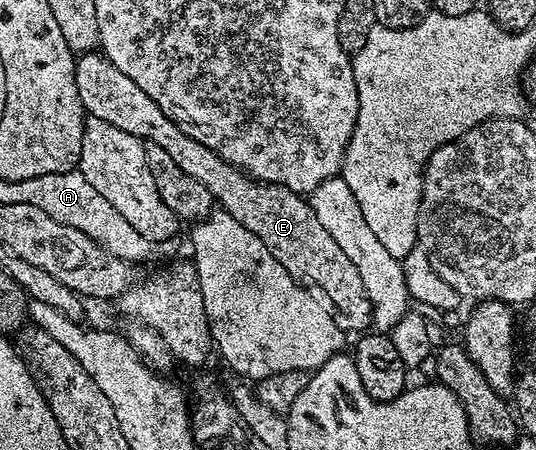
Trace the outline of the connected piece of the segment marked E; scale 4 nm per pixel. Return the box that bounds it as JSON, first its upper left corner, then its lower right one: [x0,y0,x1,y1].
[75,52,373,333]

